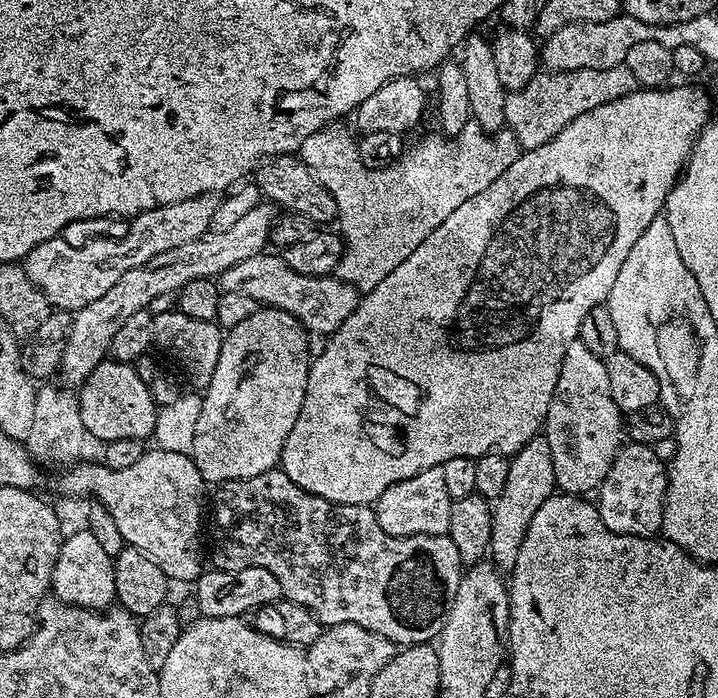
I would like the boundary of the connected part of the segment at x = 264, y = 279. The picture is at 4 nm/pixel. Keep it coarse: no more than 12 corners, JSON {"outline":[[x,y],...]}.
{"outline":[[265,250],[218,277],[230,294],[281,308],[313,333],[358,307],[353,285],[307,276]]}

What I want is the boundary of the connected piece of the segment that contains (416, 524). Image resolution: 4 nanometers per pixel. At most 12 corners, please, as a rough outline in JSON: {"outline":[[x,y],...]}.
{"outline":[[439,471],[388,489],[374,511],[391,536],[446,536],[454,500]]}

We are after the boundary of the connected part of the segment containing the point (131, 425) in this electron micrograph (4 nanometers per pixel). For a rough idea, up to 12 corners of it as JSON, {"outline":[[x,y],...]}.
{"outline":[[113,358],[78,399],[93,441],[144,442],[157,404],[131,363]]}

